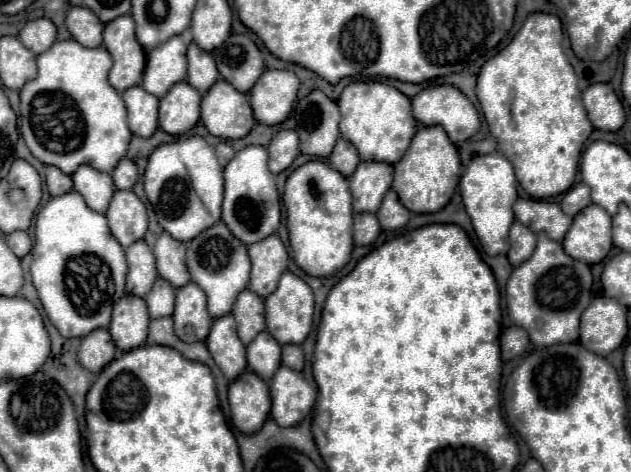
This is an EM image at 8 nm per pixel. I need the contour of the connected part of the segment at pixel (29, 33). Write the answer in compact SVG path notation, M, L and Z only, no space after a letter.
M34 19L24 25L20 31L20 41L32 53L44 53L56 41L56 25L50 19Z

